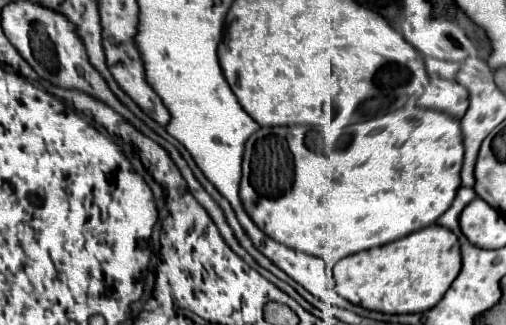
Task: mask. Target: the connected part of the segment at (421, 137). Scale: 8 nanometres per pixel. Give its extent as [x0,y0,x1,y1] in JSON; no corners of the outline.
[240,106,464,266]

